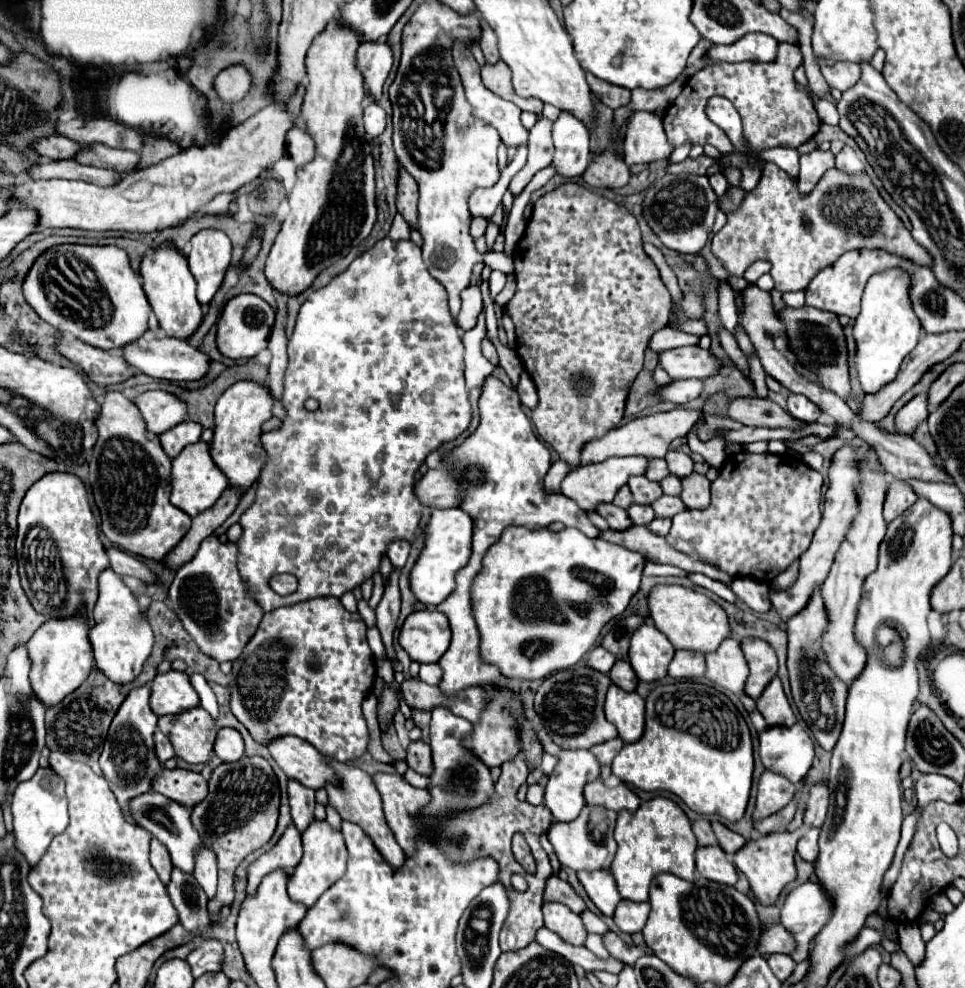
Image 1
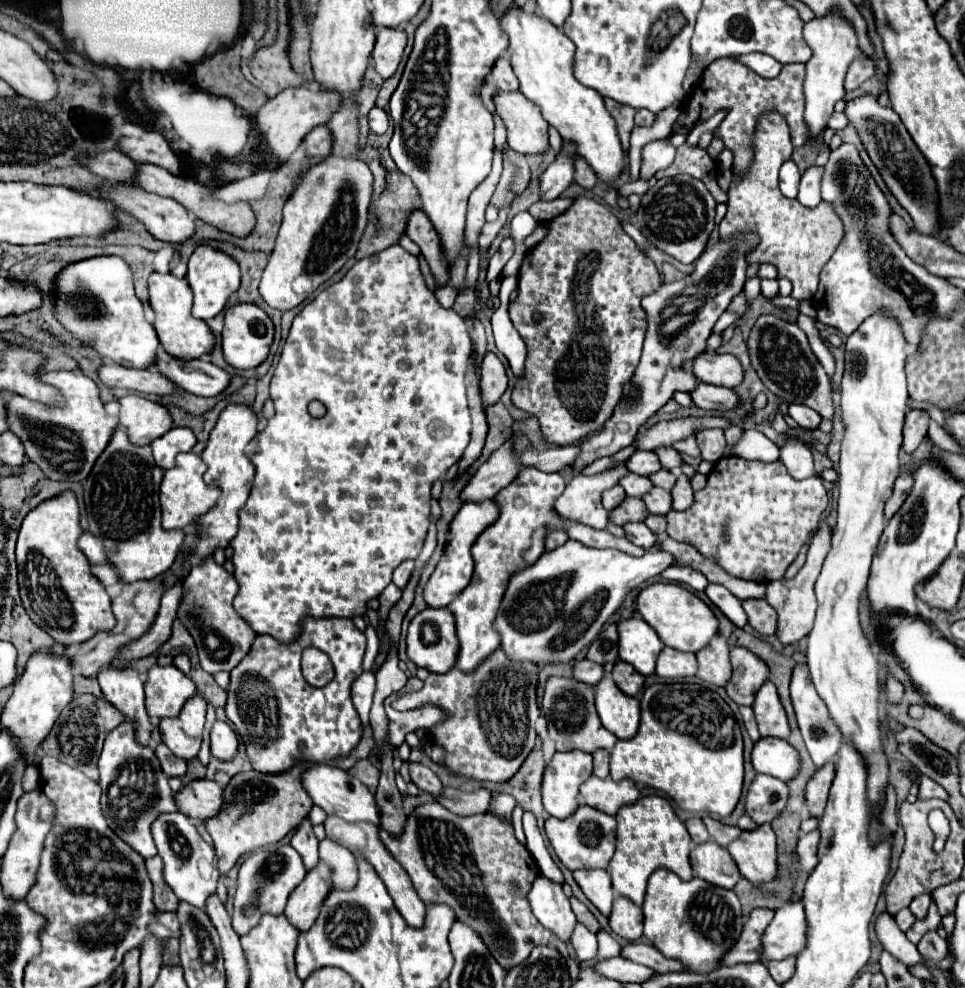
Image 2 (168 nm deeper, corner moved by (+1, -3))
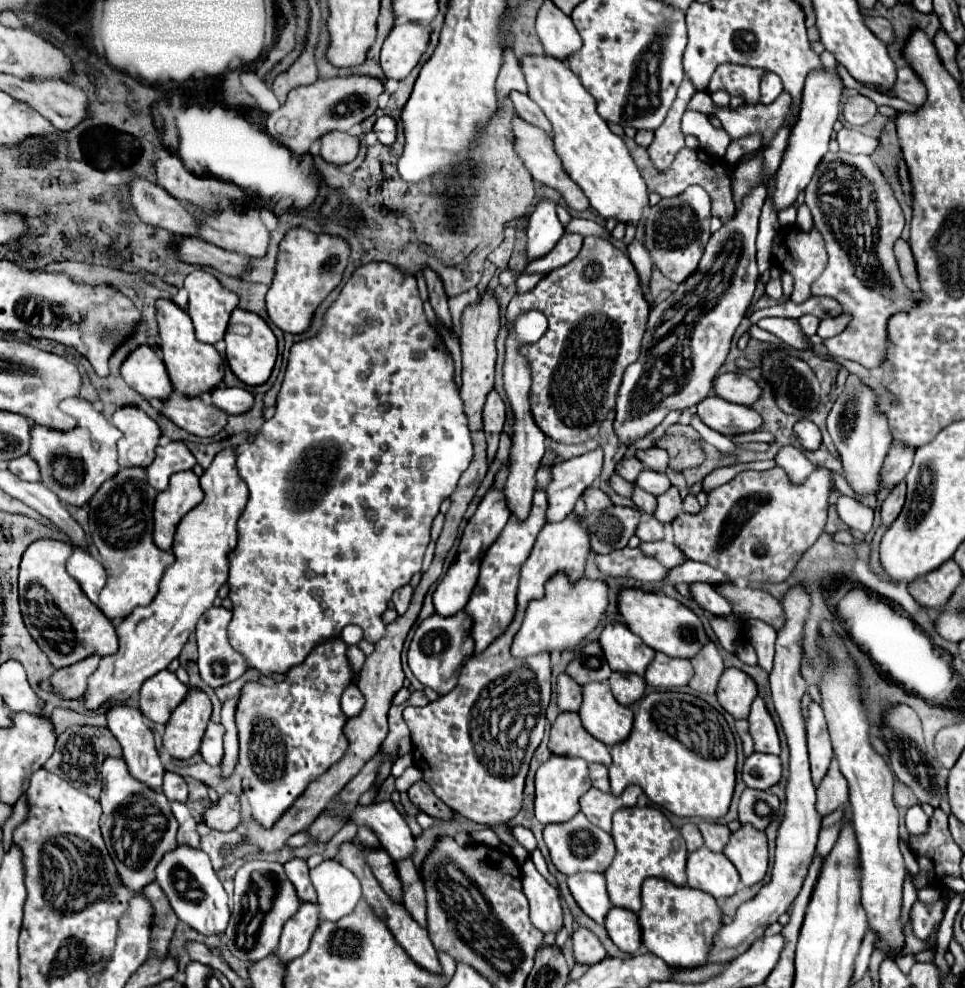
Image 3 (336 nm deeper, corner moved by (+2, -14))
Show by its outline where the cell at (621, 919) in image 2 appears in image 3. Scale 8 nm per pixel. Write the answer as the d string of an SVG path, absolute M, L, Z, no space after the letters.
M611 907L607 917L605 917L605 929L611 937L611 941L623 951L623 953L635 953L641 945L641 931L639 931L639 921L637 913L621 909L621 907Z

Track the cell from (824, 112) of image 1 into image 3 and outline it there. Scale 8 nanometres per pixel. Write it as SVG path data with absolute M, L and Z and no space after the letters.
M839 129L837 131L837 143L839 143L839 149L845 151L845 153L865 153L865 155L871 155L877 145L879 145L879 139L875 137L867 137L863 135L861 131L855 131L855 129Z

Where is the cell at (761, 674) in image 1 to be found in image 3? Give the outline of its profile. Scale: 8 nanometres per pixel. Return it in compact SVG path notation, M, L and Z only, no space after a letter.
M729 667L721 673L717 685L717 699L729 715L733 715L735 719L747 719L749 707L755 697L757 685L753 683L753 679L749 679L749 675L737 671L735 667Z

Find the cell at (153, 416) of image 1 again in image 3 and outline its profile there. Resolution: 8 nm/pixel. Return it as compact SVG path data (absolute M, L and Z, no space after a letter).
M121 407L113 413L113 425L123 431L119 439L121 467L149 467L159 443L159 425L137 407Z

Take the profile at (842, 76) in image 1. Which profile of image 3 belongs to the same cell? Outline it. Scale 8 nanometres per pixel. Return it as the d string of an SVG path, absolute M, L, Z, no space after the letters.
M911 67L899 69L893 93L899 99L905 99L905 101L909 101L909 103L913 103L917 107L921 107L925 103L925 99L927 99L927 89L925 89L923 81L919 79L919 75Z

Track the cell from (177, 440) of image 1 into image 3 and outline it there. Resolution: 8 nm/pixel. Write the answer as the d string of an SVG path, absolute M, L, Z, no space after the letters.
M171 441L165 447L157 447L157 457L147 467L147 481L155 491L165 491L173 473L189 471L195 463L195 457L183 441Z

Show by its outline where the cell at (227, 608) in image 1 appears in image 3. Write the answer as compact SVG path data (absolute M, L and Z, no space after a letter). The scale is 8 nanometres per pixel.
M211 607L197 623L197 645L199 645L199 673L201 679L211 685L211 687L221 687L227 685L235 679L239 679L245 673L245 661L241 659L241 655L237 655L237 651L233 651L233 647L229 647L227 641L227 625L231 621L231 611L227 611L225 607Z

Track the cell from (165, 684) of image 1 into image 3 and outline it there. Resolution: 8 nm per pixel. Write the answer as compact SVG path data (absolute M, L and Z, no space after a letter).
M169 669L159 671L141 687L139 709L153 723L167 723L173 709L187 695L187 685L183 685L175 673Z

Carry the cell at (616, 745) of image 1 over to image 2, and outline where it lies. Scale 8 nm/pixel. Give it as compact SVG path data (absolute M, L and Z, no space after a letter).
M596 750L594 754L594 774L598 778L608 778L608 764L610 764L610 752L608 750Z

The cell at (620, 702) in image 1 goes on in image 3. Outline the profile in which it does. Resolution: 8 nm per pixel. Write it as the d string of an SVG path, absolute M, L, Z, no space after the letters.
M607 681L583 685L583 705L579 709L579 717L585 731L609 747L627 739L633 725L633 711L615 701Z

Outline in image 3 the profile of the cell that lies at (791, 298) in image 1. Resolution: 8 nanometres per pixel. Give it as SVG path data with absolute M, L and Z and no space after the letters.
M842 314L839 317L828 317L825 320L820 321L817 329L817 335L822 339L827 339L840 334L850 321L848 314Z

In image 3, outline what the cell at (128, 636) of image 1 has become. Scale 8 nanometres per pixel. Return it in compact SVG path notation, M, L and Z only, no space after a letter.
M113 705L109 711L107 711L107 727L109 731L115 735L115 739L119 741L119 745L123 747L123 759L129 767L129 773L145 783L149 789L153 791L161 791L161 783L163 783L163 763L157 755L157 749L155 749L155 741L153 741L153 733L151 729L147 727L145 723L145 717L139 713L139 709L133 709L133 707L127 707L127 705Z

